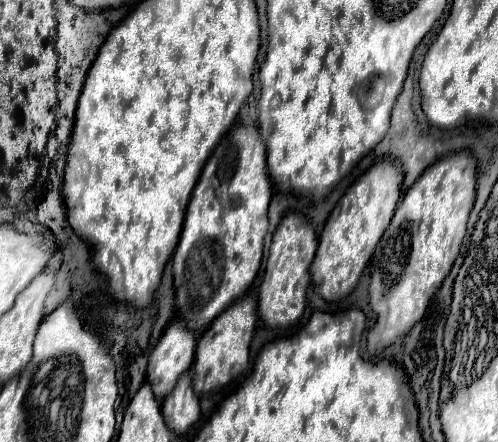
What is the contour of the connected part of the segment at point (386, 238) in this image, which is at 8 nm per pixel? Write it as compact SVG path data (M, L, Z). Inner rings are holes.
M468 150L438 160L406 190L372 258L370 308L376 314L376 324L366 340L370 356L408 336L426 314L434 292L442 286L460 252L474 196L476 160Z

